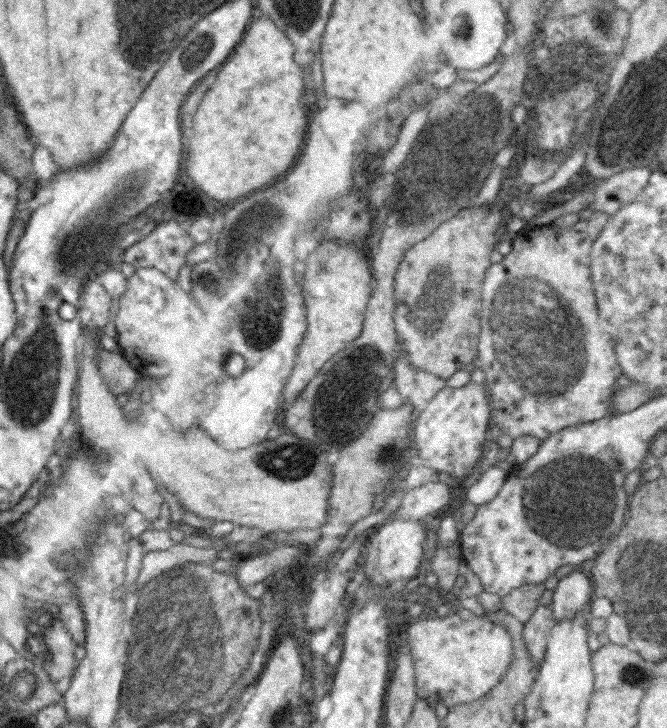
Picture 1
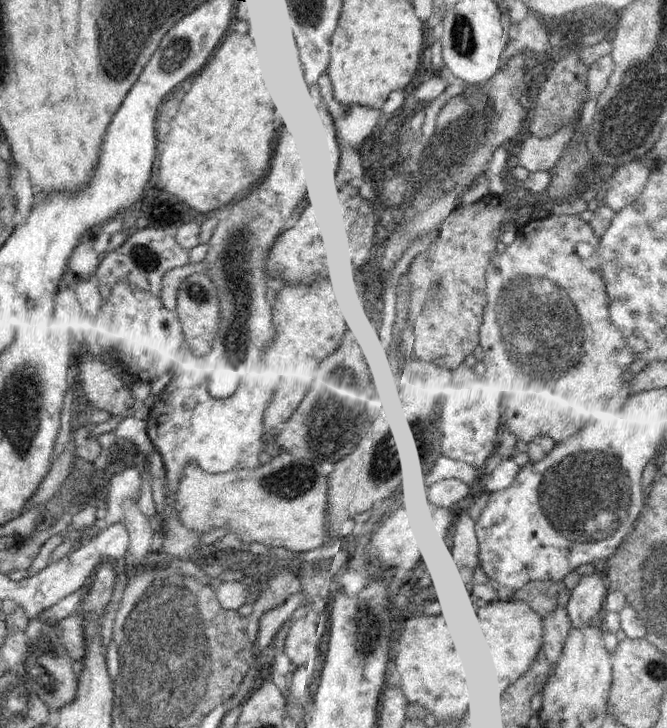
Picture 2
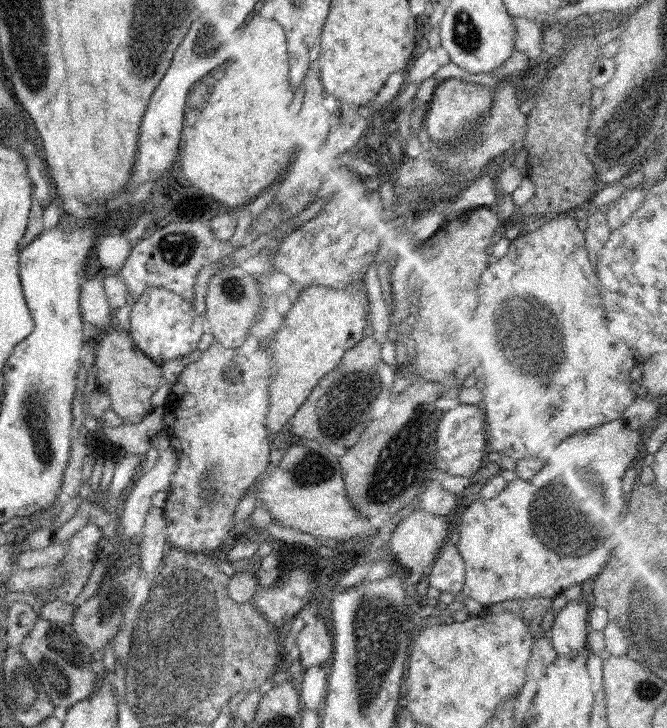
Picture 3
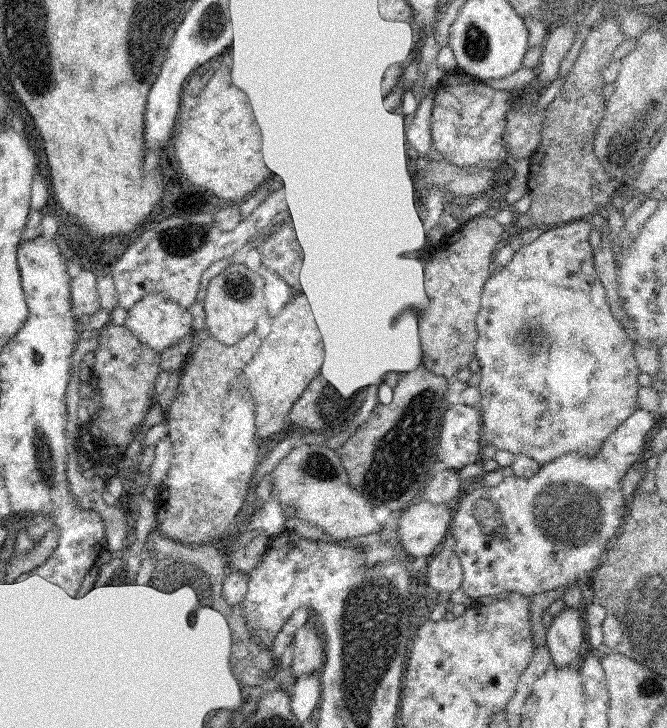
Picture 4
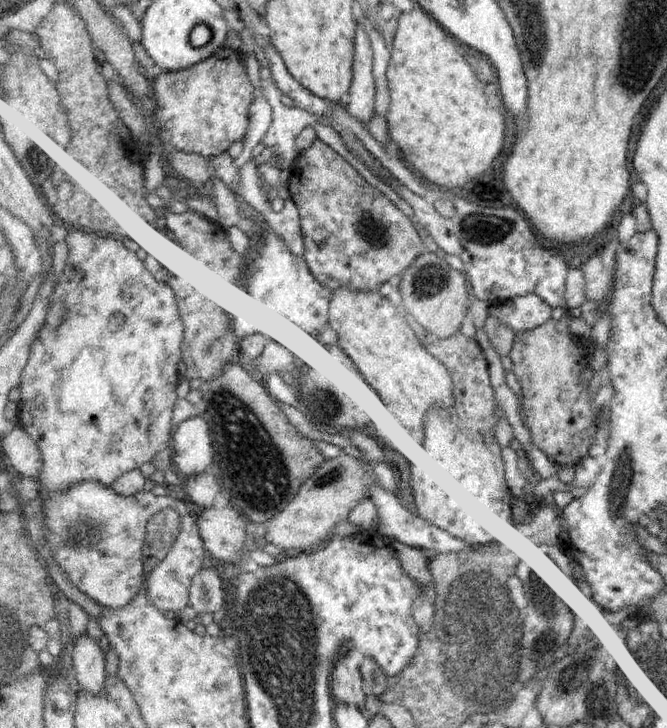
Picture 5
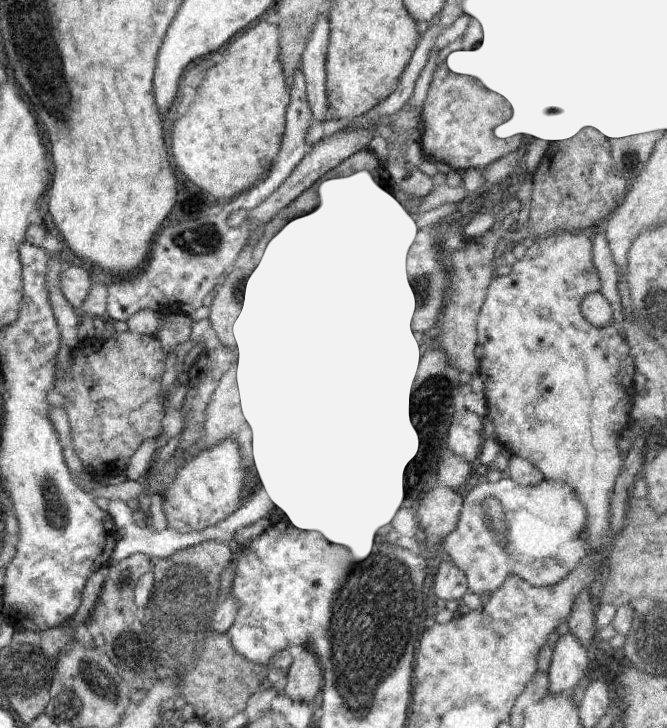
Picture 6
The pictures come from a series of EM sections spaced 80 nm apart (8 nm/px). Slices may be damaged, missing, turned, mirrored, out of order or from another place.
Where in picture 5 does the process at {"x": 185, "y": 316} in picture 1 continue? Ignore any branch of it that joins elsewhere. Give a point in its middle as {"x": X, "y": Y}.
{"x": 521, "y": 313}

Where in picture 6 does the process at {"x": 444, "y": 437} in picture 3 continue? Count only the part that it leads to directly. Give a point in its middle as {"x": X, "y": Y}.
{"x": 466, "y": 433}

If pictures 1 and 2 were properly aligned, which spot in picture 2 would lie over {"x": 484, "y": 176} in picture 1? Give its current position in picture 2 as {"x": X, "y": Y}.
{"x": 486, "y": 165}

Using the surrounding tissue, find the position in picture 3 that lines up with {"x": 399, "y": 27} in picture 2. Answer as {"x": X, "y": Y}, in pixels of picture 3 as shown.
{"x": 391, "y": 17}

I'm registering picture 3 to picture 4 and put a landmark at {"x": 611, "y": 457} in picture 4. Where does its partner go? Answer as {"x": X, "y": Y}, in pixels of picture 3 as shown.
{"x": 607, "y": 452}

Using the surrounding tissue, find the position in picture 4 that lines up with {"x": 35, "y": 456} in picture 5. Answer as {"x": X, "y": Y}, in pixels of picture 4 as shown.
{"x": 617, "y": 440}

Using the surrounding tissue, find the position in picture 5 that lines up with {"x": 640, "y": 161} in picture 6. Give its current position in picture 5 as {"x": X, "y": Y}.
{"x": 22, "y": 165}

